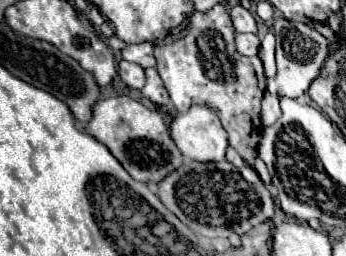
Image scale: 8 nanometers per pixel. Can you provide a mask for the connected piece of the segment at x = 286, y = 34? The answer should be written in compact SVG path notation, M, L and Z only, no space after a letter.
M284 16L274 18L274 32L276 32L276 66L278 74L276 78L268 80L268 92L278 96L290 96L298 98L306 94L310 82L318 76L326 56L328 56L328 40L310 28L304 22L290 22Z

